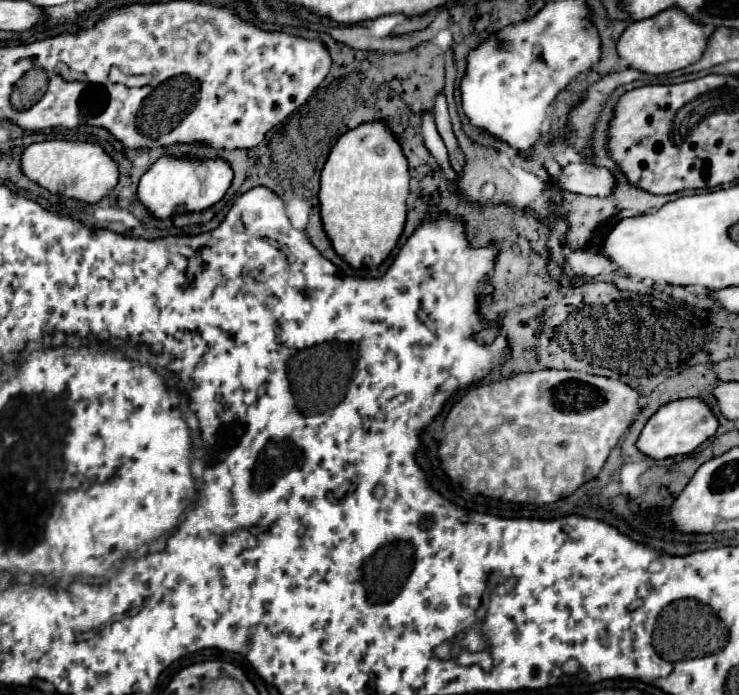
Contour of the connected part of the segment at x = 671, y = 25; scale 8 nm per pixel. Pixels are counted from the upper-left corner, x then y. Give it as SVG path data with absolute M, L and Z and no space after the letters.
M670 8L648 20L632 22L622 32L616 50L618 50L618 56L626 60L630 68L644 74L658 76L658 74L668 74L694 64L702 56L706 48L706 40L708 38L704 36L702 26L692 24L692 20L688 20L688 16L684 16L684 12L680 12L678 8Z

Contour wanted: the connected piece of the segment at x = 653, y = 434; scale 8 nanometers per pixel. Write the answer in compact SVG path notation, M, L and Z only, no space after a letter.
M676 400L666 406L662 406L644 426L636 446L644 456L650 456L654 460L664 460L680 454L694 452L702 442L706 442L710 436L714 436L718 428L718 420L710 412L710 408L702 400Z

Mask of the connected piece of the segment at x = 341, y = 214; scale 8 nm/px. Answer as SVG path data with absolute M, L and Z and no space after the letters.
M360 124L360 128L354 128L352 132L340 136L322 168L318 200L324 232L330 238L336 254L346 264L350 264L350 268L376 270L396 248L406 222L408 182L408 162L400 152L400 144L396 144L396 140L388 136L388 128L384 128L384 124Z

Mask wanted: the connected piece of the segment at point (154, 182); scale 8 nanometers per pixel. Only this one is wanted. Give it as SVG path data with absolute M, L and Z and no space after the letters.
M162 156L152 164L152 168L140 178L138 198L142 206L158 220L168 220L178 214L204 212L220 202L232 184L232 168L224 160L190 162L172 156Z

